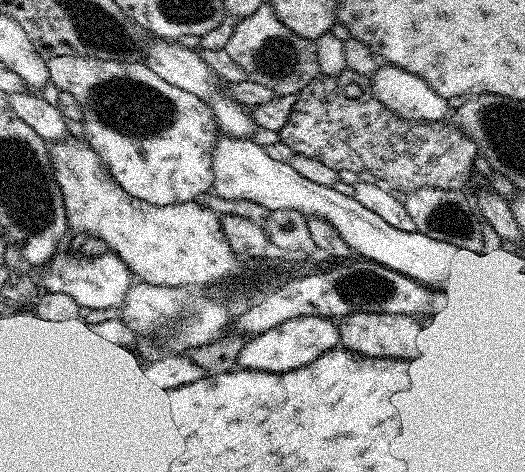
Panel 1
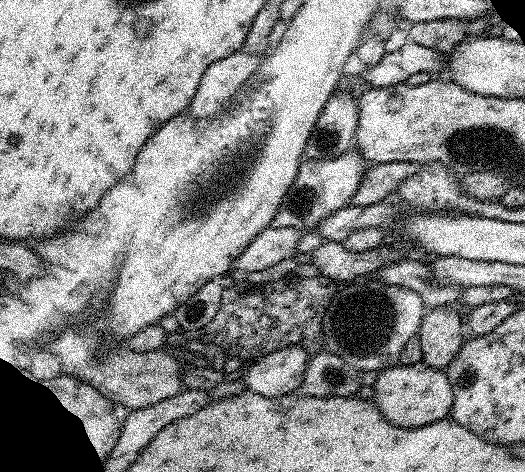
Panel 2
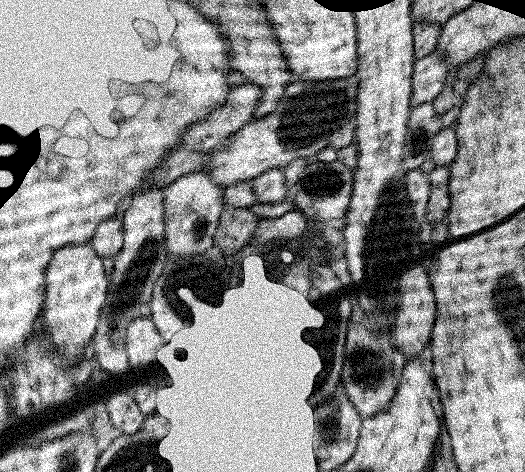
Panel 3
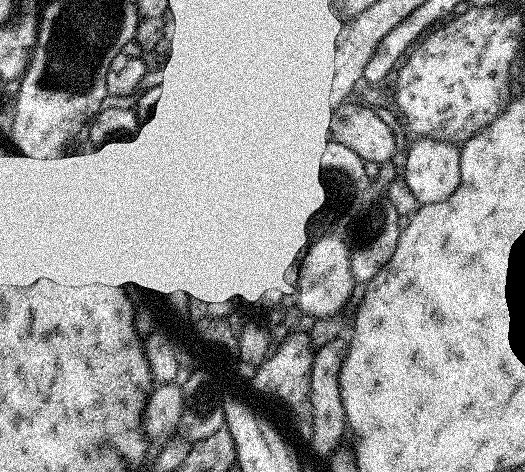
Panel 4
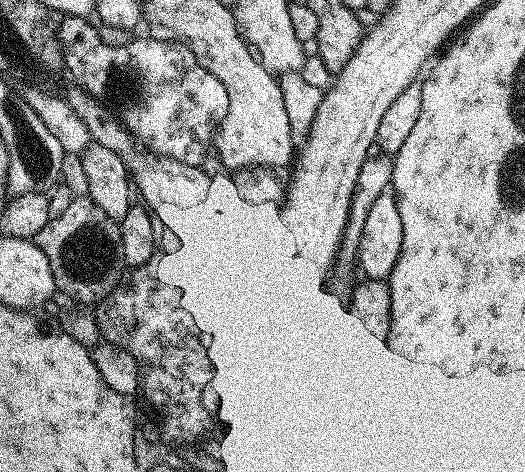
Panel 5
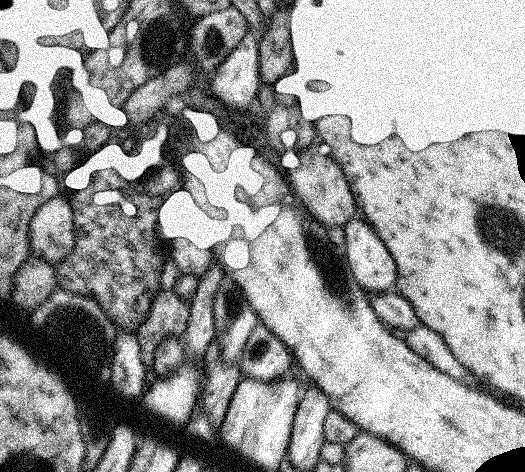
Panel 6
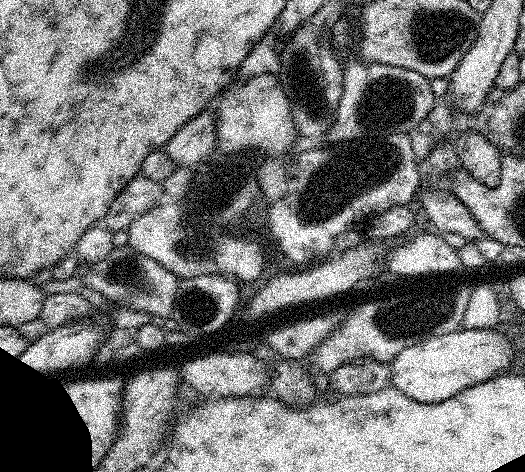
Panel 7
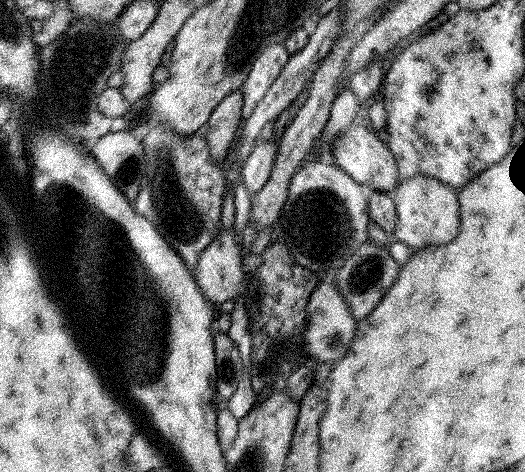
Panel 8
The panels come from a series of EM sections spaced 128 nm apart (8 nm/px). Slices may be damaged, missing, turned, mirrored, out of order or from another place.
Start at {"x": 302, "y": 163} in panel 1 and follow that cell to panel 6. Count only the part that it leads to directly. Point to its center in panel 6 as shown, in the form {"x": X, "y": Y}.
{"x": 168, "y": 315}

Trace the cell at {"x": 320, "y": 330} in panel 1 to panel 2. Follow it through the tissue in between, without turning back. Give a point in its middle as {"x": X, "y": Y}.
{"x": 220, "y": 82}

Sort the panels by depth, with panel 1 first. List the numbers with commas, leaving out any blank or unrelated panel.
1, 5, 6, 2, 8, 4, 3, 7

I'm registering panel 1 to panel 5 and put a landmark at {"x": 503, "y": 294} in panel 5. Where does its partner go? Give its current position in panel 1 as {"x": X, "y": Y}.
{"x": 326, "y": 471}

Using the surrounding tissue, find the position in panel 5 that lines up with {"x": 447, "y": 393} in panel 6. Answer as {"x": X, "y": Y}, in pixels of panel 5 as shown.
{"x": 410, "y": 69}

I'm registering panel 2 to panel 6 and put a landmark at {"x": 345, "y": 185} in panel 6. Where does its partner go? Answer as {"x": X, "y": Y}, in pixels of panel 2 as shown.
{"x": 147, "y": 142}

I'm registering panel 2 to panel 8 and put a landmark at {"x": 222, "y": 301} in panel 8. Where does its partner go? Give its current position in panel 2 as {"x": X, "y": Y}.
{"x": 253, "y": 262}

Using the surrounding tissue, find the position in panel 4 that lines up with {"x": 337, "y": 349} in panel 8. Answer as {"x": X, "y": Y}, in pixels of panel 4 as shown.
{"x": 335, "y": 323}

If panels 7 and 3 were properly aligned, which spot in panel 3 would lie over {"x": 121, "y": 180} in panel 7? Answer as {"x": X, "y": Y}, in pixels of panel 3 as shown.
{"x": 453, "y": 214}

